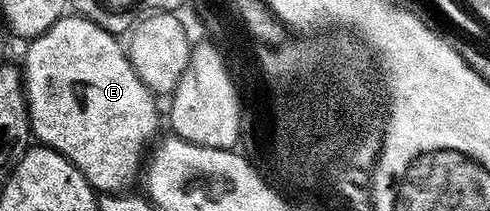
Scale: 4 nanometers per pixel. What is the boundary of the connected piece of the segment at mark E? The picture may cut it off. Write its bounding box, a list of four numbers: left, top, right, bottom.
[22,17,160,195]

